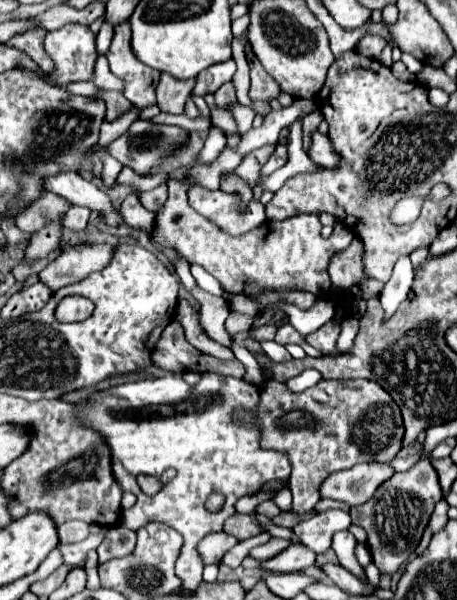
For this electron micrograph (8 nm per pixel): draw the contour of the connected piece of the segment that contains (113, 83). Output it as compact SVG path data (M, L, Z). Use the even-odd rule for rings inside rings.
M104 56L98 58L96 62L96 74L94 74L94 80L92 80L96 86L104 88L104 90L114 90L114 92L122 92L124 84L122 80L118 80L110 70L108 70L108 62Z

